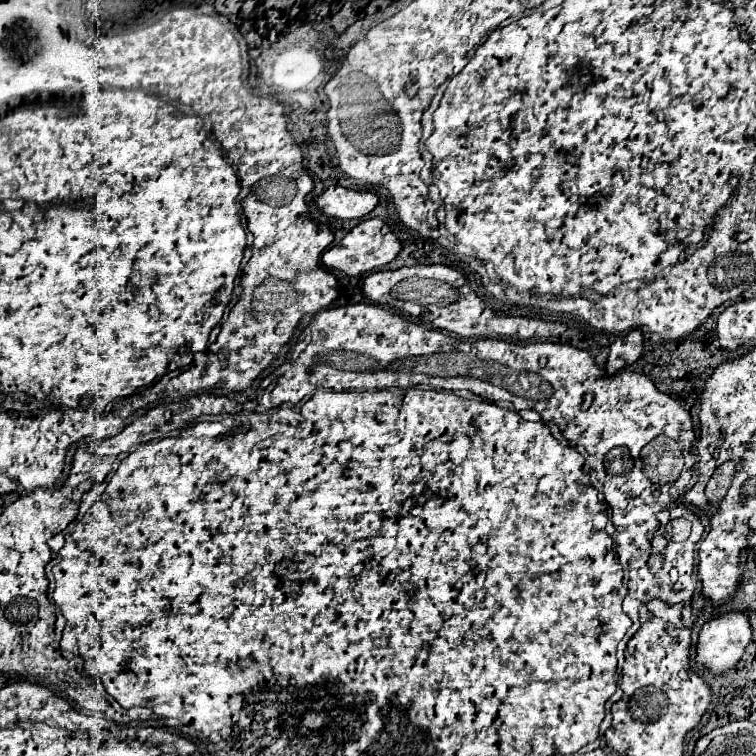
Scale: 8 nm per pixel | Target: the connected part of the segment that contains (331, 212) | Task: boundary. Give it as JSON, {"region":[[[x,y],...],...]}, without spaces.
{"region":[[[331,186],[315,200],[315,204],[323,214],[341,220],[361,218],[373,212],[377,202],[379,202],[377,194],[373,192],[357,192],[343,186]]]}

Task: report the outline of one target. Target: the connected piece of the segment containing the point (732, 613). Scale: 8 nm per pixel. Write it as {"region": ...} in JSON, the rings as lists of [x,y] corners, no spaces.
{"region":[[[729,610],[703,624],[697,642],[697,662],[721,674],[739,662],[751,640],[749,616],[743,610]]]}

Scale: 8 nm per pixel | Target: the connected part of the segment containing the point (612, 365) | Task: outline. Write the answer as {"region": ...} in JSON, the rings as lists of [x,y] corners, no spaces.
{"region":[[[631,330],[625,336],[617,338],[611,346],[611,354],[607,360],[607,374],[615,374],[617,370],[633,364],[643,352],[643,336],[641,330]]]}

